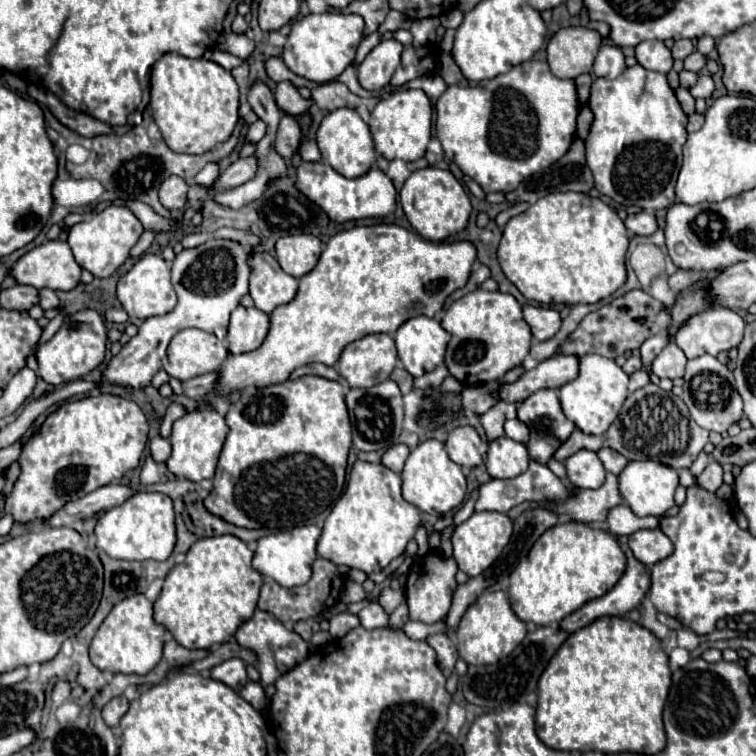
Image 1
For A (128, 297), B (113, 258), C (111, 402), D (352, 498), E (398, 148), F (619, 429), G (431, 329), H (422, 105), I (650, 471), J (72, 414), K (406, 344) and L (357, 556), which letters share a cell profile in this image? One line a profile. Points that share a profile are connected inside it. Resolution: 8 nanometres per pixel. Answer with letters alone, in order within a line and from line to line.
A
B
C J
D L
E H
F
G K
I

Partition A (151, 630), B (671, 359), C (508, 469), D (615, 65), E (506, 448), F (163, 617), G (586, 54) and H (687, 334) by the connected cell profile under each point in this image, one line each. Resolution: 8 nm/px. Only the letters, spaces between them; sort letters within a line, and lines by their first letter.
A
B
C E
D
F
G
H

